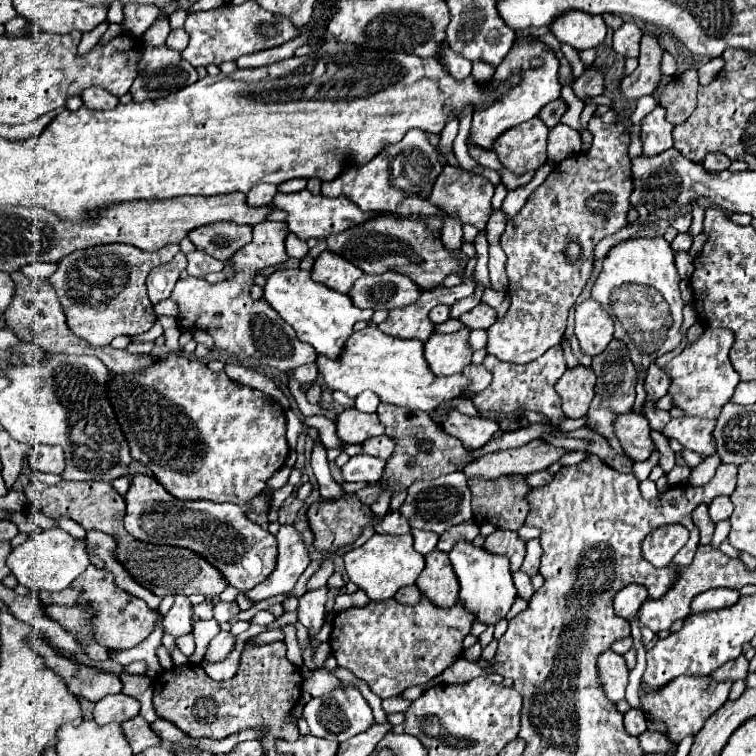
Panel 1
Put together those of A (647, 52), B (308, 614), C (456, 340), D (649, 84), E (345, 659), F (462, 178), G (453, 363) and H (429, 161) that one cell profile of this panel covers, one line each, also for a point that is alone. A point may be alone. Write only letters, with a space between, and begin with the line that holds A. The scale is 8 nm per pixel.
A D
B
C G
E
F
H

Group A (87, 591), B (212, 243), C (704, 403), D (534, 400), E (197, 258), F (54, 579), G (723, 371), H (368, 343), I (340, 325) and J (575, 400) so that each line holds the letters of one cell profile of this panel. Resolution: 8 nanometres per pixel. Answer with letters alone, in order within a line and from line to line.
A
B
C G
D
E
F
H
I
J

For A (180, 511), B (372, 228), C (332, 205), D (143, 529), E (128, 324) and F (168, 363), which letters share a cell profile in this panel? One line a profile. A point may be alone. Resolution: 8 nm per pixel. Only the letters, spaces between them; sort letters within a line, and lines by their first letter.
A D
B
C
E
F

